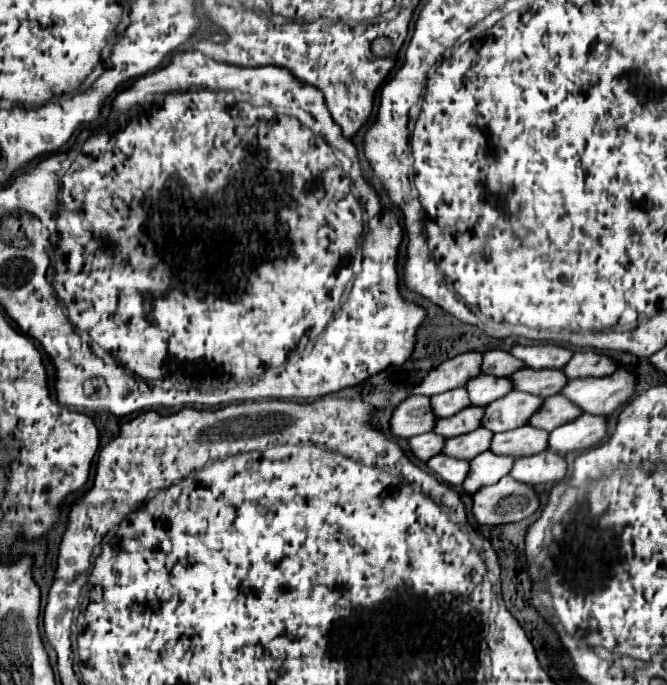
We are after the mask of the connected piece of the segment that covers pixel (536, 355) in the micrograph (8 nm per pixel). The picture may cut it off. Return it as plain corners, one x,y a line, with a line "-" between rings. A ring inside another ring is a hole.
536,344
536,346
514,346
510,350
512,356
522,360
526,368
542,370
542,368
564,368
564,364
572,358
572,352
568,348
556,346
556,344

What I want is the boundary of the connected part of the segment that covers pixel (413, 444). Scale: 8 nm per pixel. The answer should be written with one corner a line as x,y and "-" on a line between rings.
428,432
428,434
420,434
420,436
410,438
410,440
408,440
408,446
410,446
410,452
412,452
418,460
426,462
426,460
430,460
432,456
440,454
440,450
442,450
442,446
444,446
444,438
438,436
438,434
434,434
434,432

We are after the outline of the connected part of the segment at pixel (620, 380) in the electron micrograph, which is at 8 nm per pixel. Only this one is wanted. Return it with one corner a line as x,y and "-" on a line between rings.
624,368
604,378
576,378
560,390
570,402
574,402
586,414
610,414
634,392
636,376

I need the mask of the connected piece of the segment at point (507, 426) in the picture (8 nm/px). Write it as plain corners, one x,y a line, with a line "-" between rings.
510,392
508,396
484,406
480,426
492,432
506,432
524,426
528,418
540,408
542,398
526,392

